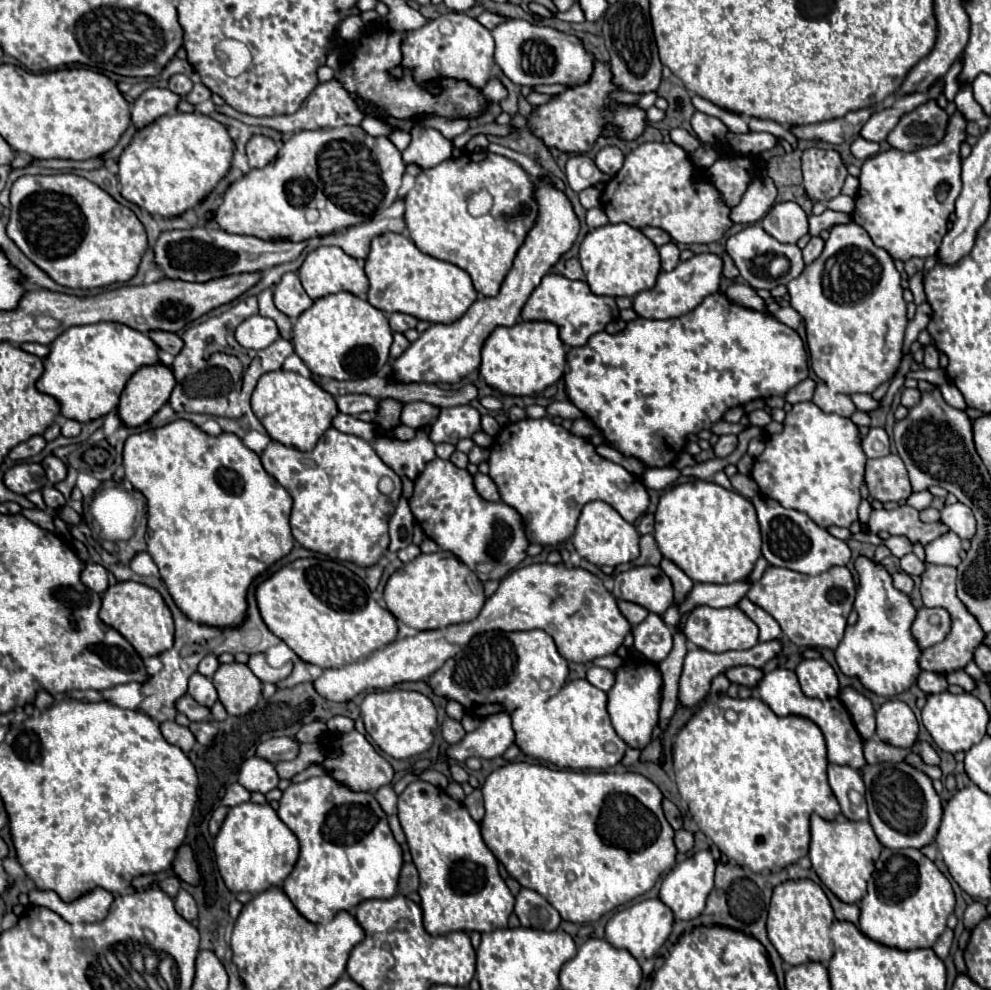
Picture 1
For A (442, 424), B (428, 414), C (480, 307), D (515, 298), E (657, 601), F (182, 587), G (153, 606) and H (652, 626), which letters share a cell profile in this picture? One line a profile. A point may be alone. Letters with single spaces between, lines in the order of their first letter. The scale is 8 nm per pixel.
A
B
C D
E
F
G
H

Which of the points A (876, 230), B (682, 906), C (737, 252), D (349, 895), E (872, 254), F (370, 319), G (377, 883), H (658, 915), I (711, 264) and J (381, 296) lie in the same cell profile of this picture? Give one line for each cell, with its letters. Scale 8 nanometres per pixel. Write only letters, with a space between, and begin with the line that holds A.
A
B
C
D G
E
F
H
I
J

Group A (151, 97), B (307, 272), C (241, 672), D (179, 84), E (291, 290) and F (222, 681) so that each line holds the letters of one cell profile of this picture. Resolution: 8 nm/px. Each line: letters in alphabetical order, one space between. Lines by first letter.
A
B
C F
D
E

